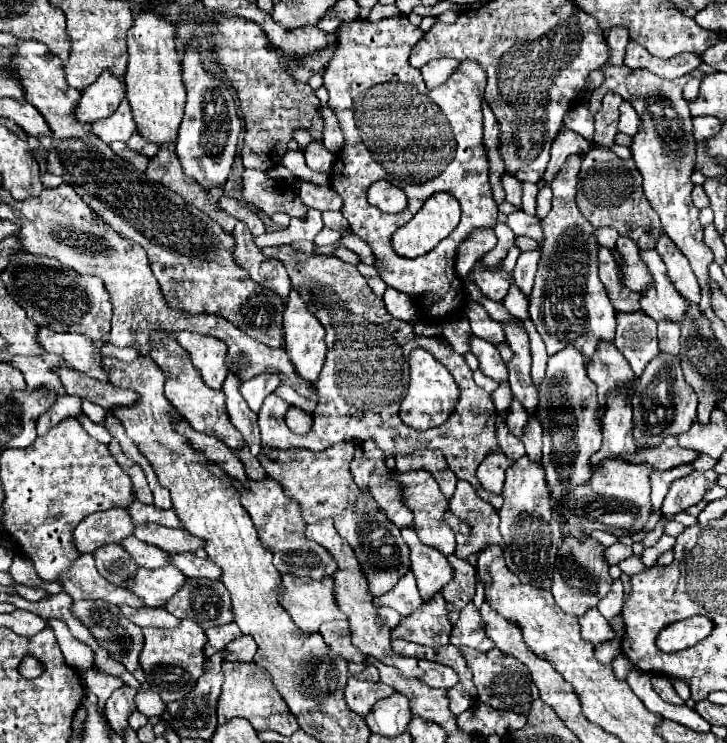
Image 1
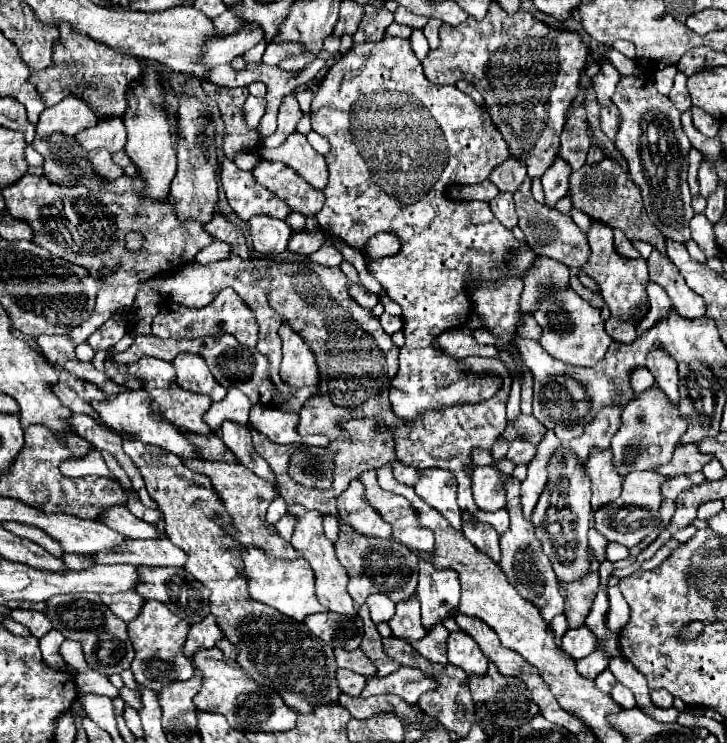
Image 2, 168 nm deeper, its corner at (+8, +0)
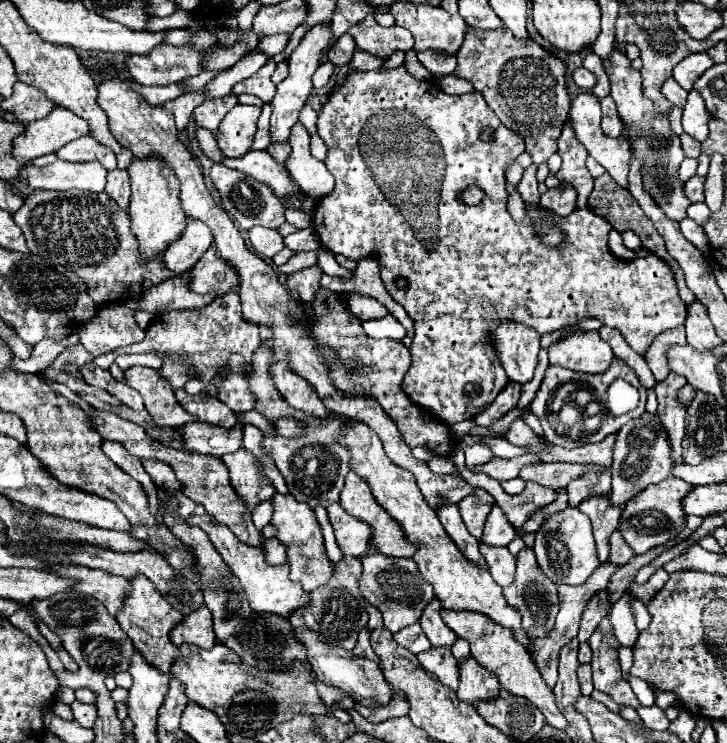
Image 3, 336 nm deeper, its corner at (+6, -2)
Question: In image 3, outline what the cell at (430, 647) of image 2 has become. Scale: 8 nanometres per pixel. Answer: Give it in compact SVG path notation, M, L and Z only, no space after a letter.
M430 648L428 652L418 654L420 664L432 672L442 684L450 686L452 690L458 688L458 670L456 670L456 658L452 656L450 648Z

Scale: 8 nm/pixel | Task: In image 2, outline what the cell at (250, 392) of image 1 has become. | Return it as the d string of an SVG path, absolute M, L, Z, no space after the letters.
M228 390L226 398L222 402L214 402L210 406L210 410L204 414L204 422L210 426L210 430L214 434L220 432L224 420L246 426L250 406L252 406L252 402L240 390Z

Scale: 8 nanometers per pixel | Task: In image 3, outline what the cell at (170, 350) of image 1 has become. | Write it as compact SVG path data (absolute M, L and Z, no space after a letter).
M132 366L128 372L124 372L126 384L140 392L144 398L144 406L154 418L158 426L180 426L188 422L196 422L196 416L188 416L180 404L176 404L174 390L160 376L160 370L148 368L148 366Z

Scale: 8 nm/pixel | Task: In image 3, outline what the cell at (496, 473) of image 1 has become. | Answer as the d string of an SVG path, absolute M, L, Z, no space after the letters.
M494 504L486 518L482 540L492 546L506 546L514 536L516 536L516 532L514 532L512 524L508 524L508 520L504 520L504 512L500 512L500 506Z

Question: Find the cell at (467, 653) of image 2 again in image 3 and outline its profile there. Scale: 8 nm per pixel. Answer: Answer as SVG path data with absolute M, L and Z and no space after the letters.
M472 656L460 660L458 668L460 668L460 684L456 694L462 702L476 706L478 702L494 700L498 696L500 684L496 684L492 672L488 672L488 668L484 668L482 664L476 664Z

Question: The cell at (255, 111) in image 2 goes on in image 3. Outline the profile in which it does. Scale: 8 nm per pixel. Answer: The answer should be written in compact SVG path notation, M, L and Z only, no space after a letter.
M242 104L242 108L232 108L226 114L216 138L220 150L226 156L240 158L246 152L250 152L256 134L258 116L260 116L260 108L248 104Z

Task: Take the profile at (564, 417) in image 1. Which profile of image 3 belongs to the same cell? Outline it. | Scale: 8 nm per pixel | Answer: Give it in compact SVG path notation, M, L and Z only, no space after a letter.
M570 504L566 506L566 510L556 512L542 522L540 530L536 532L534 554L542 572L554 584L572 584L572 586L584 584L586 578L602 564L600 560L596 560L596 546L588 516L584 516L578 510L578 506L570 506Z

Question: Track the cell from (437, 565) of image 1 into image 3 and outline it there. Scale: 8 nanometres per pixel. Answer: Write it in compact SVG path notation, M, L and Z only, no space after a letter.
M432 598L422 612L420 626L426 638L432 642L432 646L452 646L456 640L456 634L444 624L444 620L440 620L440 610L442 610L442 604L436 598Z

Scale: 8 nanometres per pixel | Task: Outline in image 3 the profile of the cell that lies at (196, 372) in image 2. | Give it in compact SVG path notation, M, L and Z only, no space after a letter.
M178 388L174 394L182 408L198 416L202 422L210 422L224 428L232 428L236 424L236 412L232 412L212 394L188 394L184 388Z

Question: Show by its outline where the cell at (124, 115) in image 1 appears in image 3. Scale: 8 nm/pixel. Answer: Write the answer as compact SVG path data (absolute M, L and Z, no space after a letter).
M90 134L76 138L62 146L56 156L60 160L70 160L70 162L86 162L86 160L98 160L106 170L116 168L116 154L110 148L104 148L100 142L96 142Z

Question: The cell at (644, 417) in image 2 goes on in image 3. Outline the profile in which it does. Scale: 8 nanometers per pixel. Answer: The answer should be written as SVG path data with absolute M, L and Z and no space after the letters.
M652 414L642 416L644 424L622 426L614 442L614 462L612 462L612 492L610 500L616 506L626 504L632 496L642 492L646 486L662 482L672 472L672 444L668 444L668 432L660 428L660 418Z

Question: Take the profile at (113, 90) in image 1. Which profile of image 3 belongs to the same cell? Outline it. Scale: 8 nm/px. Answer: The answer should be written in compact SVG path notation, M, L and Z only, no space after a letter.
M54 108L46 118L28 122L26 132L14 140L14 156L22 164L32 158L58 152L60 146L88 134L88 122L66 108Z

